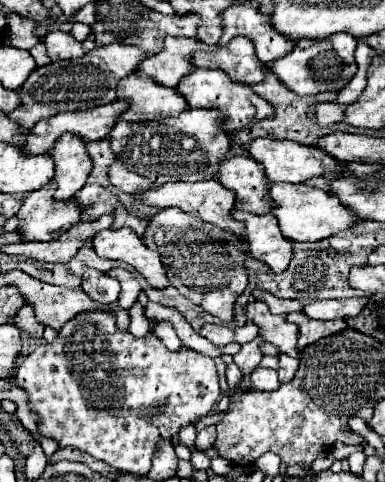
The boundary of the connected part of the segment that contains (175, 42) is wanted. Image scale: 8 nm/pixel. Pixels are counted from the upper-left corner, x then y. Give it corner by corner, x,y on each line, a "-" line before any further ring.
167,36
163,50
147,56
137,72
147,74
151,80
163,84
163,86
177,86
177,82
193,70
191,56
197,50
215,50
217,46
207,46
199,42
197,38
185,38
185,36

